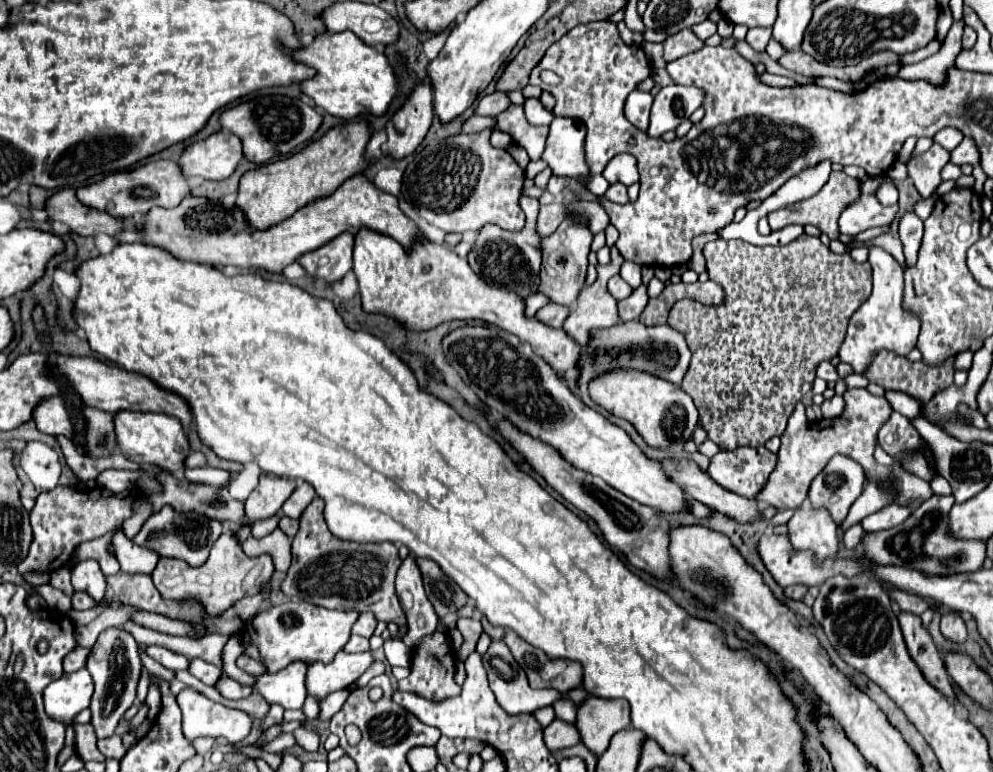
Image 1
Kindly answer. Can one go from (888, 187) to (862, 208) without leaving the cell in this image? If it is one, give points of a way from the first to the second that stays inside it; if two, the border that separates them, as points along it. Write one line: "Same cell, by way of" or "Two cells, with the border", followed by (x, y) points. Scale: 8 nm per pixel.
Two cells, with the border (885, 176), (884, 182), (882, 182), (882, 185), (879, 187), (878, 192), (876, 192), (876, 196), (884, 206), (893, 206), (898, 204)

